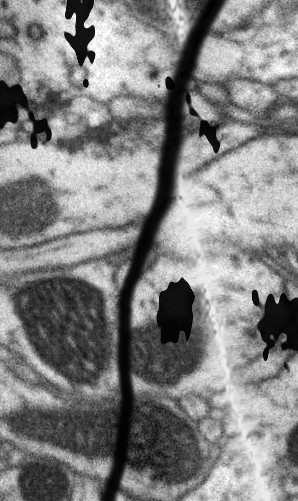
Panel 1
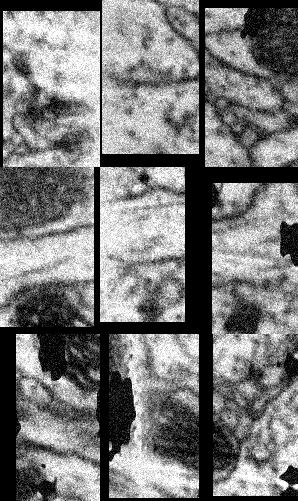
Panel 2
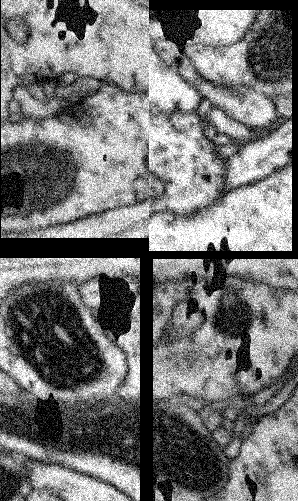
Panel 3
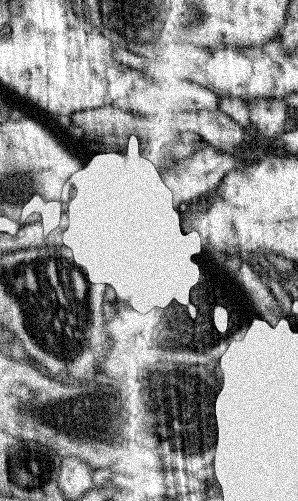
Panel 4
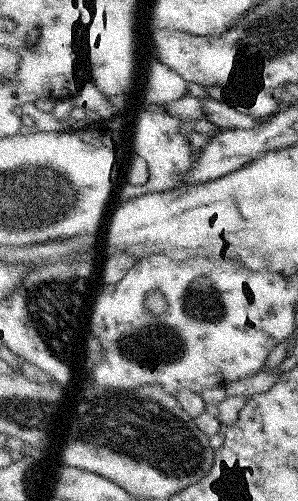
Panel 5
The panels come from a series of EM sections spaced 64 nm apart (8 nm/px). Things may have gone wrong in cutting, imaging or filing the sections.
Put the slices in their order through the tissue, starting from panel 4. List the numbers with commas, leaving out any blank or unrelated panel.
4, 1, 5, 3, 2

